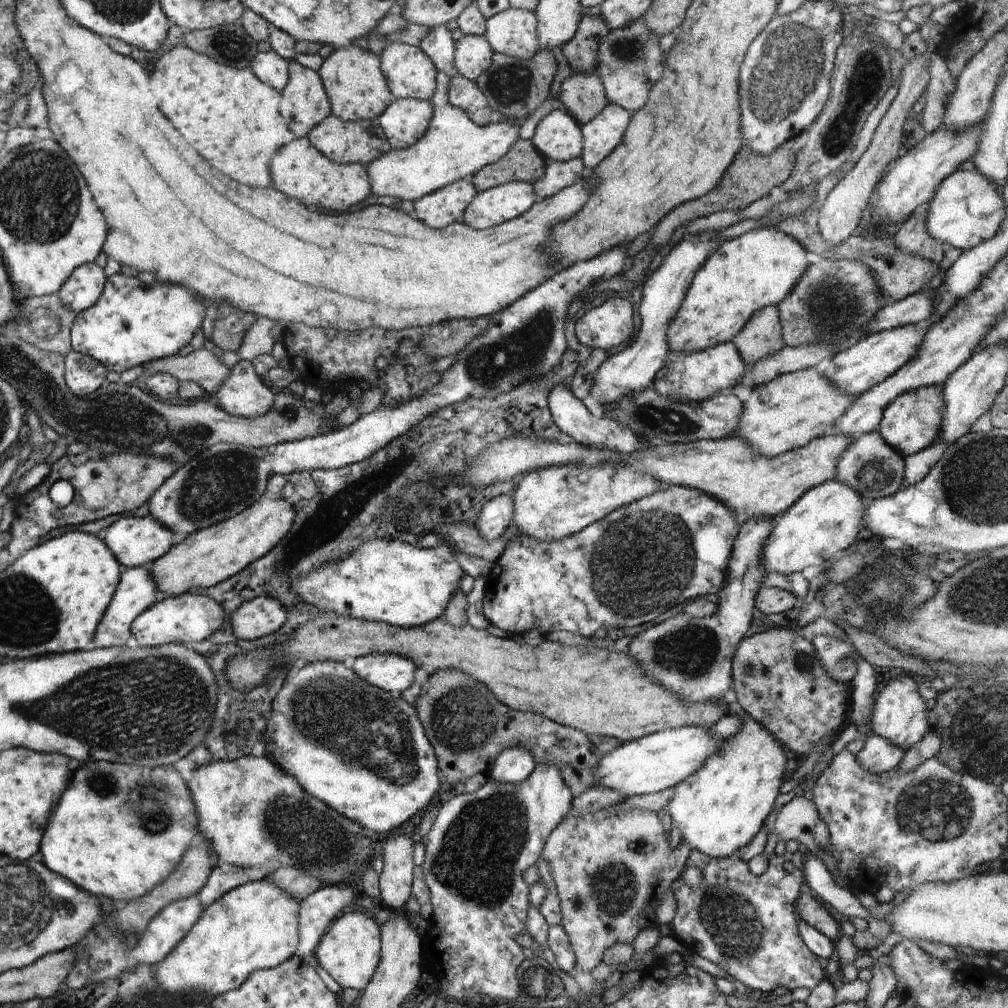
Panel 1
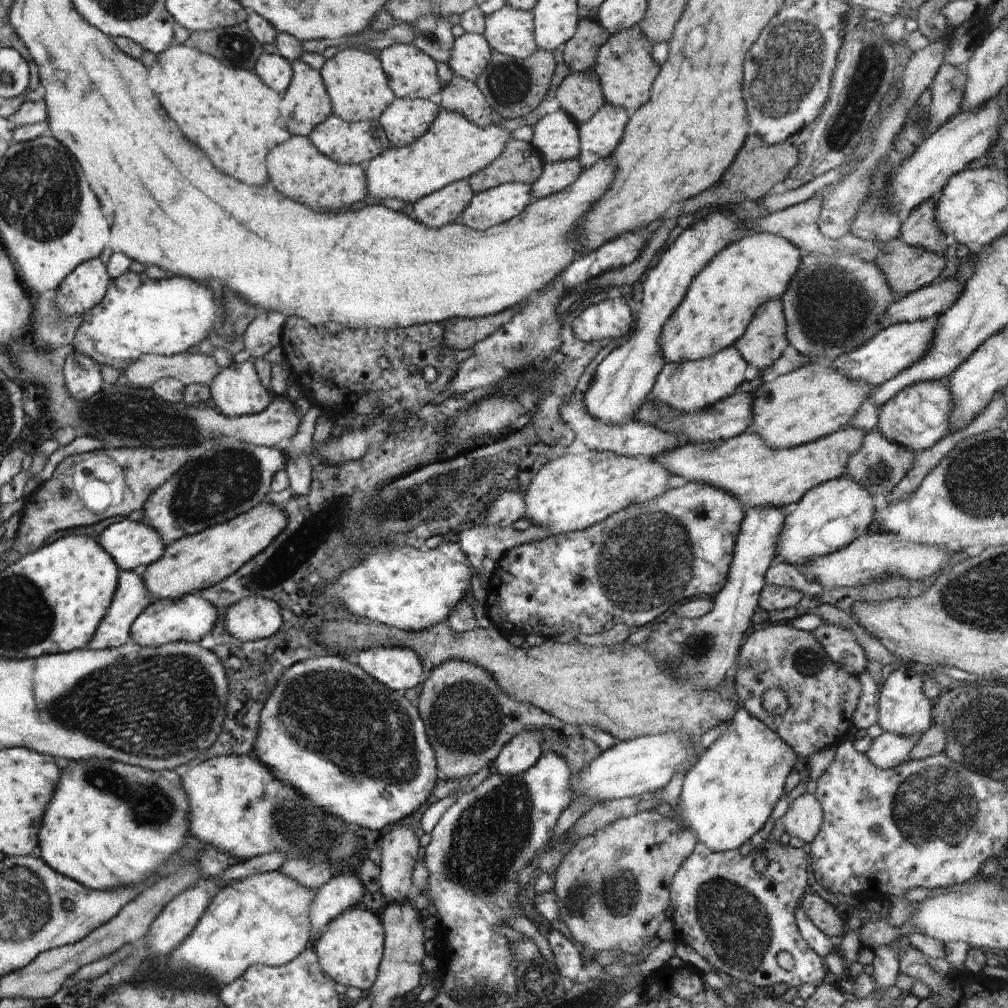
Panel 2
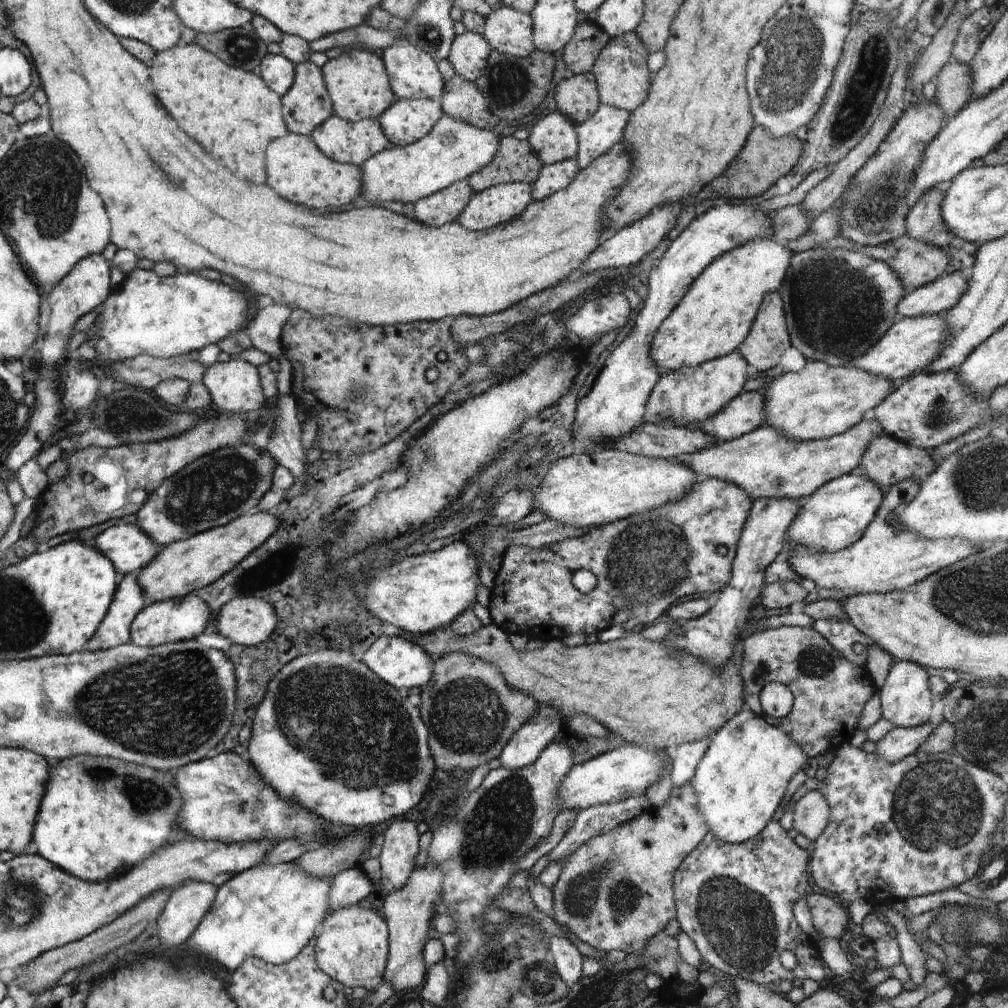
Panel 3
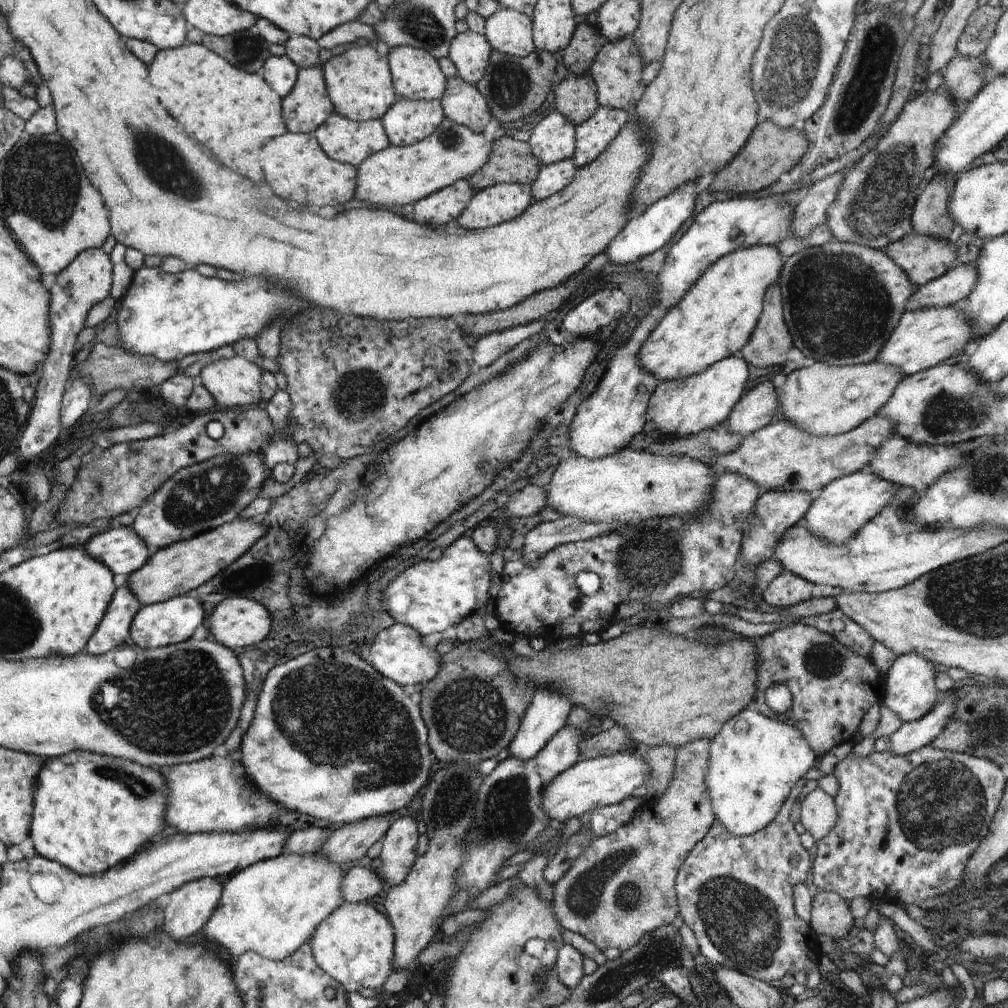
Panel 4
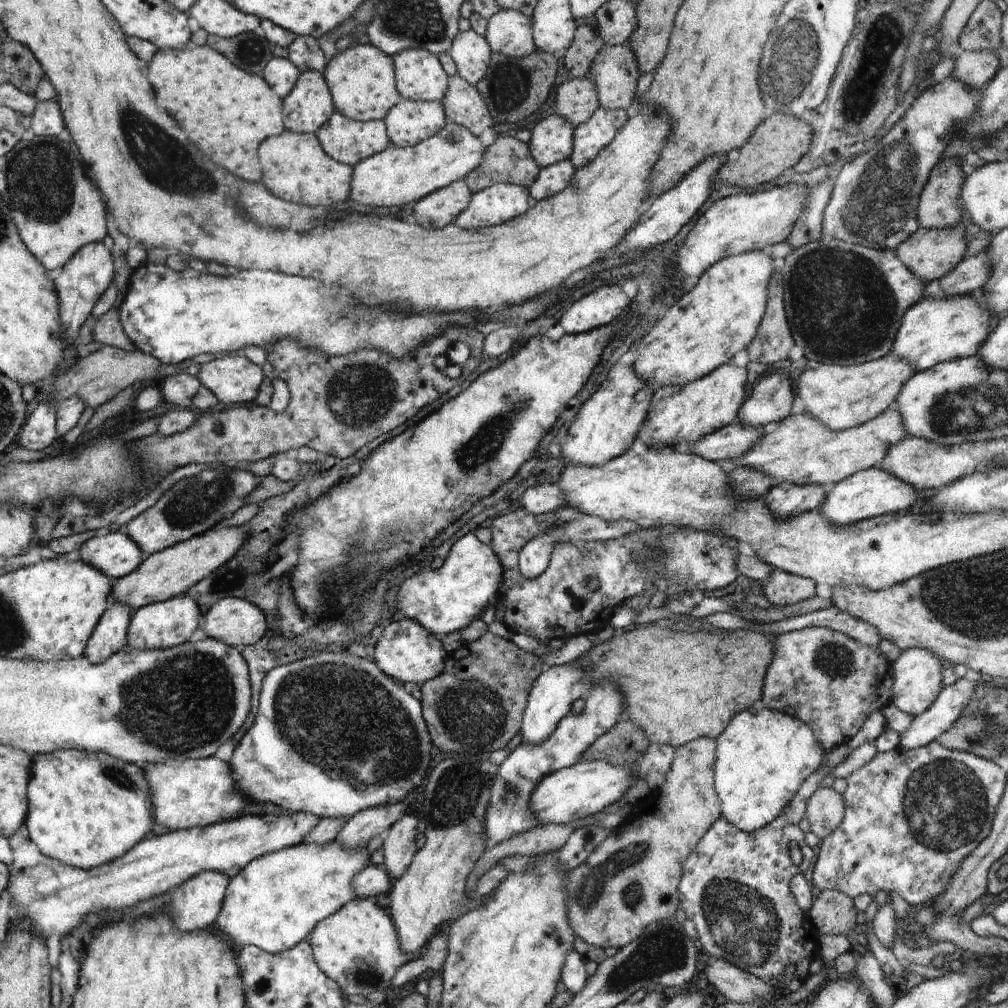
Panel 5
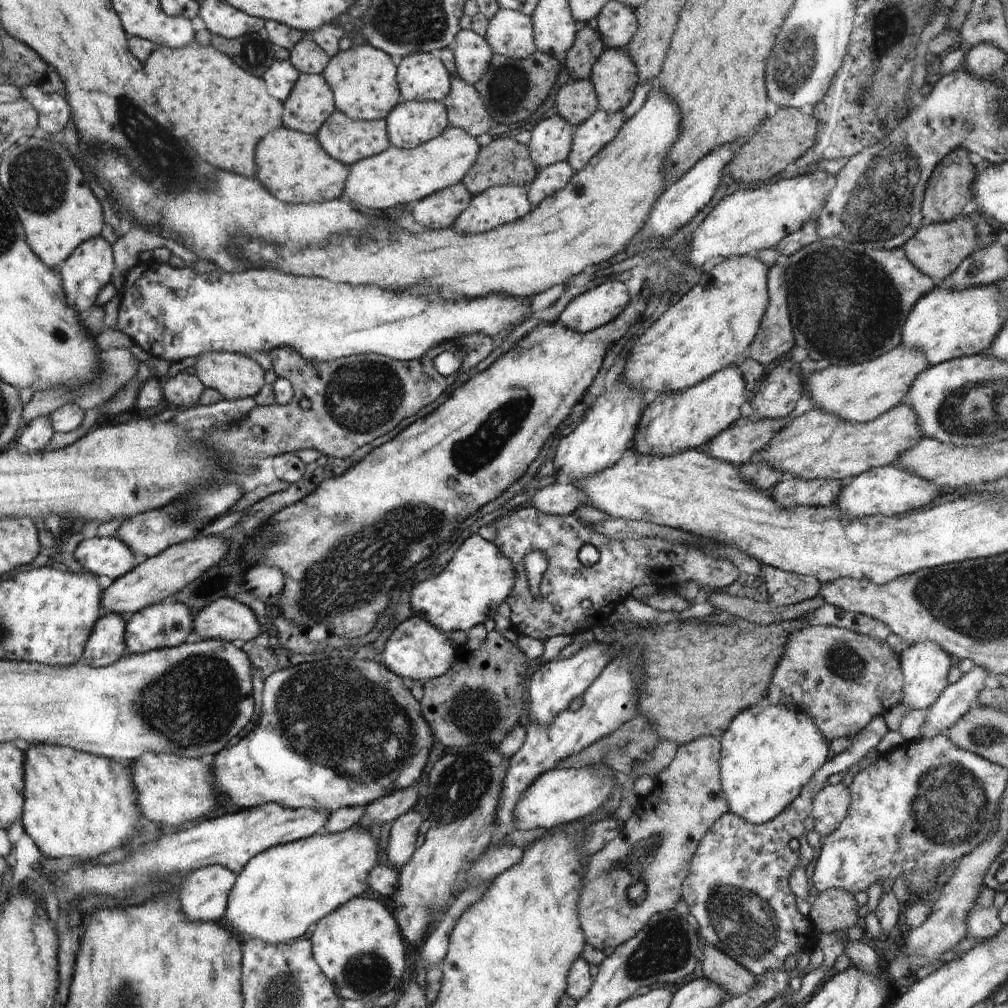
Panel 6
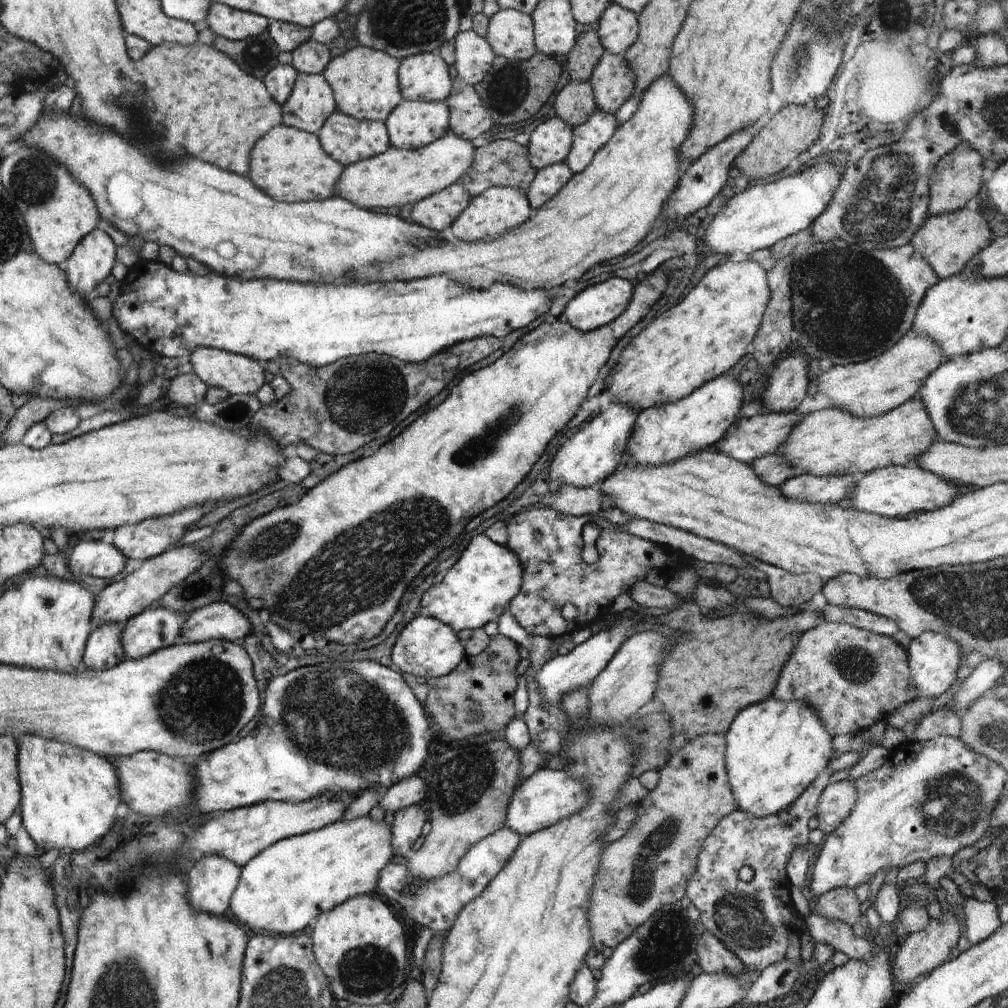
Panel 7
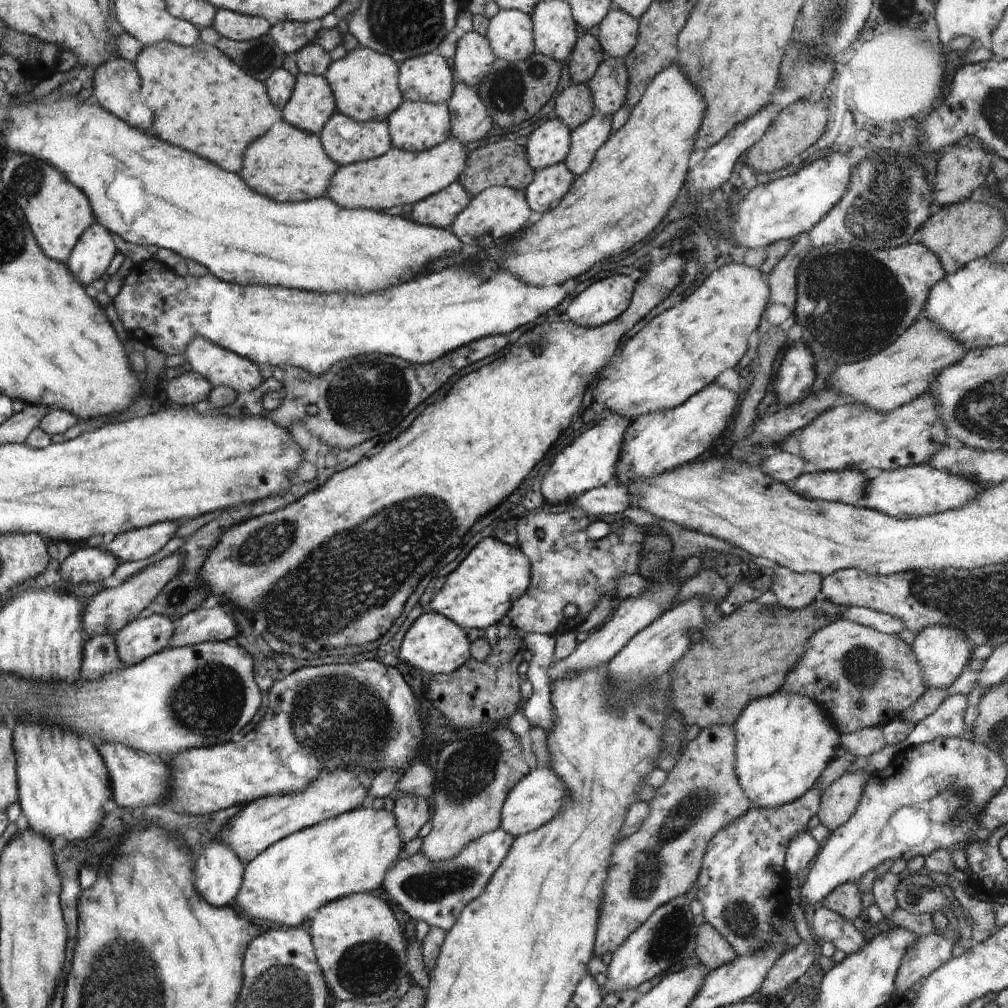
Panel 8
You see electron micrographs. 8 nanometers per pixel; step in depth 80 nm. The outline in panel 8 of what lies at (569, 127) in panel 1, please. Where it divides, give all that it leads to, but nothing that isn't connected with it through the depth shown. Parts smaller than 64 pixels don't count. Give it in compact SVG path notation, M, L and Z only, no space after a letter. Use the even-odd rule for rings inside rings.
M552 119L538 126L527 136L528 164L536 171L564 163L571 145L571 131L560 119Z

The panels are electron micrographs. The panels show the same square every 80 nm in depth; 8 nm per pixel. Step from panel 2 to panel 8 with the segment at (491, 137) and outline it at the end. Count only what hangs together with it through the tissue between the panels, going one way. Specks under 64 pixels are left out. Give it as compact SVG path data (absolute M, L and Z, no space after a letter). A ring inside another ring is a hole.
M453 136L436 147L419 152L390 148L383 156L338 168L328 184L326 196L342 208L364 208L374 211L394 206L417 204L428 196L458 181L468 158L466 147Z

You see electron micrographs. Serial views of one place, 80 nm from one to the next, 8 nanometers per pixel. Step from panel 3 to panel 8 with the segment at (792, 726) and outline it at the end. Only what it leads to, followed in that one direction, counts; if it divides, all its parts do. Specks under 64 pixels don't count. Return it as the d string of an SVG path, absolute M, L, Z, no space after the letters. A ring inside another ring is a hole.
M838 619L816 630L808 638L804 656L800 656L796 666L790 668L780 692L808 696L810 700L816 701L816 704L820 704L825 709L839 734L852 734L865 728L883 726L887 722L894 721L927 689L918 660L912 652L912 645L907 644L898 635L884 634L855 622Z

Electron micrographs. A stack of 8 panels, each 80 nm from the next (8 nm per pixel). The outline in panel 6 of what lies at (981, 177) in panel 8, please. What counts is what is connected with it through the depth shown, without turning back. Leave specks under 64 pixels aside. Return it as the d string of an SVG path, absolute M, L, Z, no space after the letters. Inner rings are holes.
M964 148L952 150L945 158L936 164L932 172L921 205L923 223L938 224L940 222L952 222L962 215L962 209L972 199L972 180L974 180L974 165L970 161L969 152Z

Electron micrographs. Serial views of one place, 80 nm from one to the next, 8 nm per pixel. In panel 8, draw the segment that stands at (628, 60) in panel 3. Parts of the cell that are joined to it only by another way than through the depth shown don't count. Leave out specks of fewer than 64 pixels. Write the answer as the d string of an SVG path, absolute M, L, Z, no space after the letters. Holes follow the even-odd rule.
M606 55L596 74L587 82L596 110L605 115L614 115L625 104L628 83L625 61Z

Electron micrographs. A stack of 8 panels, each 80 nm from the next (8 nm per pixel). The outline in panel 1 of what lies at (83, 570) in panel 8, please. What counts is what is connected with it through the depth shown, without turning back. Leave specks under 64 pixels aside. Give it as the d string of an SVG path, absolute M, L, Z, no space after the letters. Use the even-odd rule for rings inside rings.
M130 514L112 523L106 530L103 541L115 553L120 564L124 564L125 568L129 569L144 564L151 565L155 560L162 559L171 550L172 539L174 539L174 533L161 525L155 517L150 515L138 517Z

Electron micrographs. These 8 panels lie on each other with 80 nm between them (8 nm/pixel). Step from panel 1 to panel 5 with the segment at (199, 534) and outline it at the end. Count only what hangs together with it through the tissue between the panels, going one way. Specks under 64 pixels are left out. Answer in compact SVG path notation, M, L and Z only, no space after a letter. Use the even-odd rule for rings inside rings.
M218 525L204 532L203 535L153 553L140 564L137 571L114 581L112 598L114 602L120 600L128 604L136 612L140 608L147 607L148 604L185 595L186 592L192 591L200 580L204 580L206 576L210 576L219 567L223 567L228 560L234 558L246 540L248 540L248 530L244 527Z

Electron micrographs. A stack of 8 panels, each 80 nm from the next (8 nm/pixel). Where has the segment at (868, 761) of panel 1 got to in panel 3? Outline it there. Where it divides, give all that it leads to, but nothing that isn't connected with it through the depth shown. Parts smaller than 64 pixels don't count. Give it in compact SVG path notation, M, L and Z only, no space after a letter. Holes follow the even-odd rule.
M930 721L915 727L894 726L876 743L876 754L884 757L889 763L905 759L909 754L918 753L937 726L936 722Z

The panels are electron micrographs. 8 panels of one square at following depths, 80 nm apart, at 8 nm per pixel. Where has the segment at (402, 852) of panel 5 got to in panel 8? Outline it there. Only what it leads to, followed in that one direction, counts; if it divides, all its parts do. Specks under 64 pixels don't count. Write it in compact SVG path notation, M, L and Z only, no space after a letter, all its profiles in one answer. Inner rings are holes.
M400 796L395 798L393 814L396 826L402 834L404 846L418 836L420 829L430 819L427 800L420 796Z

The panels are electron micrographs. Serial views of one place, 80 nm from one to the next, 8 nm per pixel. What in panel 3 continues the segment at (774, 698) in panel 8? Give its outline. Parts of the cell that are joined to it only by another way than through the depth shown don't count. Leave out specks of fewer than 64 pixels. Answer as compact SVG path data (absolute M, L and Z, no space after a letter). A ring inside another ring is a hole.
M743 708L710 738L708 748L690 780L697 792L699 811L709 824L709 830L729 843L740 844L756 838L778 810L790 778L807 762L810 762L809 756L787 732L768 724L763 716L754 714L749 708Z

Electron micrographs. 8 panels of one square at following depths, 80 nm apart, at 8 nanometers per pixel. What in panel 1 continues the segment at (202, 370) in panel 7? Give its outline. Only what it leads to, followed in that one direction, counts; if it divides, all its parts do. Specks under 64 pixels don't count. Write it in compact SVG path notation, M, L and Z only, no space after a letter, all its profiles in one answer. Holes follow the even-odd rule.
M242 359L229 370L229 375L224 378L222 384L216 389L213 400L232 416L256 418L271 410L275 395L256 374L253 364Z

